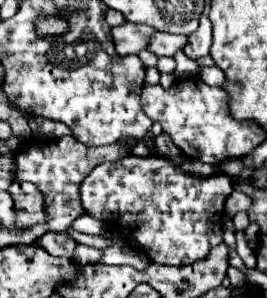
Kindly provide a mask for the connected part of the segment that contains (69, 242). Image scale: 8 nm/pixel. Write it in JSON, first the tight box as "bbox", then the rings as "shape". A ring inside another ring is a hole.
{"bbox":[38,233,76,259],"shape":[[[44,233],[42,239],[38,239],[38,245],[42,249],[46,249],[50,255],[56,257],[66,257],[72,259],[74,257],[74,249],[76,249],[76,241],[68,235],[68,233]]]}

